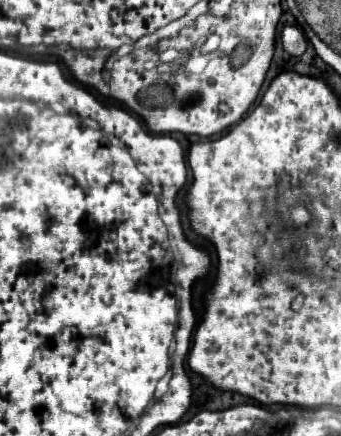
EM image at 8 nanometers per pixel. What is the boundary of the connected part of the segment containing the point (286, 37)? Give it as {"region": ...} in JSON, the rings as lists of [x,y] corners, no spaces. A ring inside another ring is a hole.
{"region":[[[297,25],[283,27],[283,31],[281,31],[281,43],[283,43],[283,49],[289,55],[301,55],[307,49],[305,35]]]}

